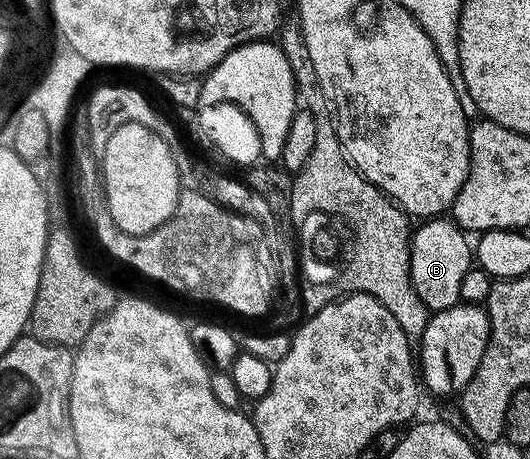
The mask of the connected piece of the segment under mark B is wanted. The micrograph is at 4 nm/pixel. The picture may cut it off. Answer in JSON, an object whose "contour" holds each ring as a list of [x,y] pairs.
{"contour":[[[427,218],[420,224],[423,225],[411,233],[413,290],[417,290],[417,298],[421,298],[421,302],[425,302],[432,313],[449,310],[460,303],[461,282],[466,272],[473,267],[472,241],[468,233],[450,218]]]}

